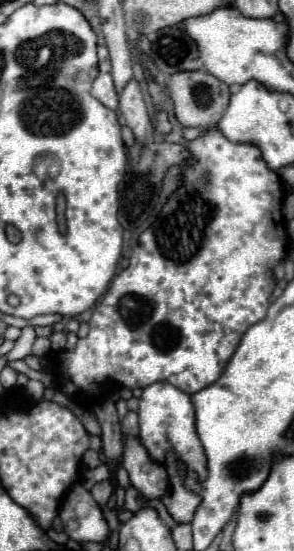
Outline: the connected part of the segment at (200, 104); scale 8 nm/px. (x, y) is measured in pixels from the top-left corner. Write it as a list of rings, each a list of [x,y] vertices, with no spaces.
[[[179,71],[171,77],[167,87],[173,99],[175,115],[185,127],[207,129],[209,125],[215,125],[223,117],[229,103],[229,87],[205,71]]]

